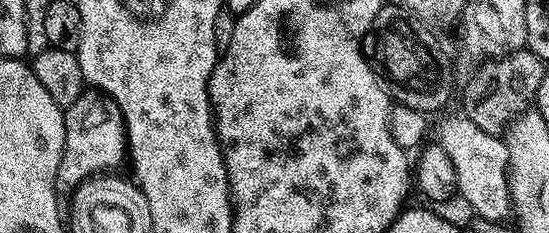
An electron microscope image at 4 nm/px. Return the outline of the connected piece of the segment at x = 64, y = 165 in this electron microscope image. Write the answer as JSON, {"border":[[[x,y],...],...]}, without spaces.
{"border":[[[95,88],[85,89],[74,100],[74,104],[64,110],[64,151],[56,173],[56,199],[67,203],[70,192],[81,182],[85,182],[101,172],[111,171],[126,158],[126,131],[124,117],[118,104],[109,94]]]}

